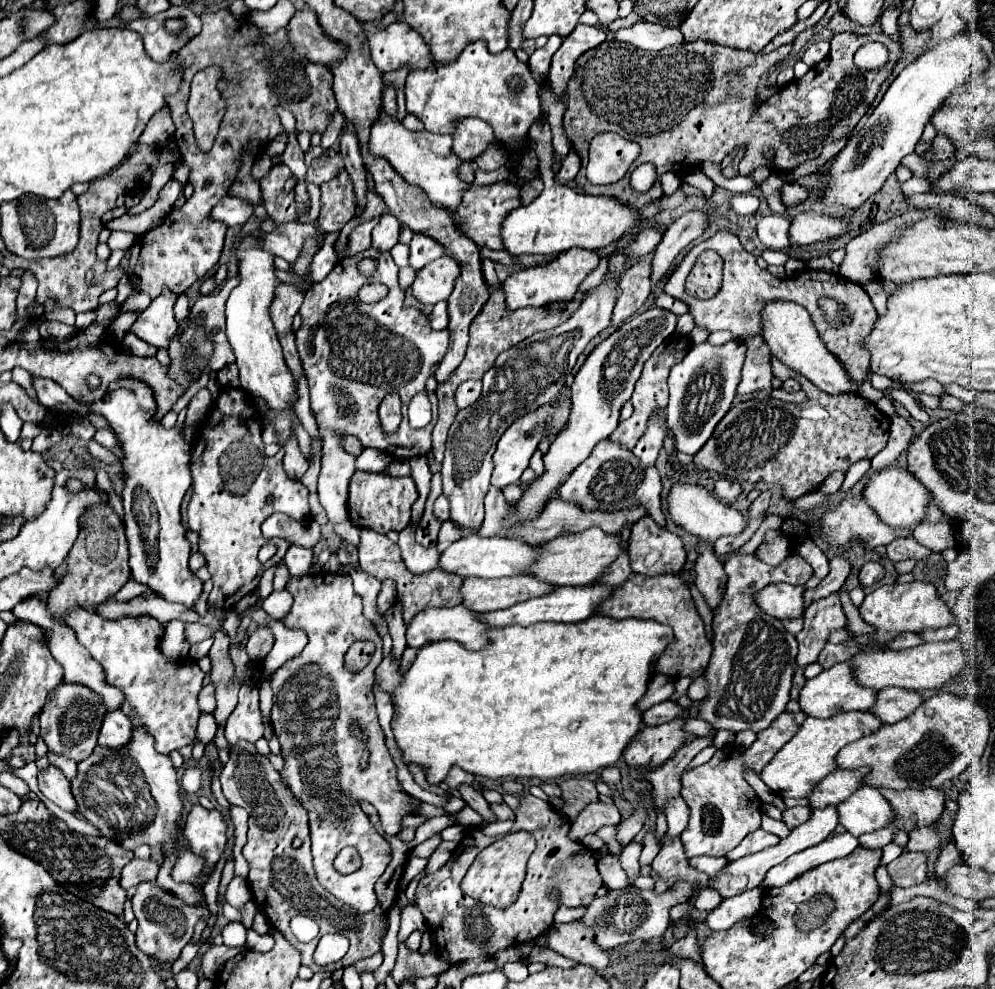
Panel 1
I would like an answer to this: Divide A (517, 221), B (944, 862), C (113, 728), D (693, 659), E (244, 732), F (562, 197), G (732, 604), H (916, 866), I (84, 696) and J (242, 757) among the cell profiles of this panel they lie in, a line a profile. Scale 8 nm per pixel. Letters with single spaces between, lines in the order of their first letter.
A F
B
C
D
E
G
H
I
J

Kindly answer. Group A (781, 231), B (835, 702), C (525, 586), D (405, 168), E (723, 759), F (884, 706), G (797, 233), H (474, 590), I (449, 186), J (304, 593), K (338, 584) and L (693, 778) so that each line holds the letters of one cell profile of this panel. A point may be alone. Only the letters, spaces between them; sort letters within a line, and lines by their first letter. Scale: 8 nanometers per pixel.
A
B
C H
D I
E L
F
G
J K

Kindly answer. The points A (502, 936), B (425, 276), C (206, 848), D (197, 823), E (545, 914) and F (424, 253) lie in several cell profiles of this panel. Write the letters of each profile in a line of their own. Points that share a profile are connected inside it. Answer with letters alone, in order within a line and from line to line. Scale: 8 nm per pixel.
A E
B
C D
F

